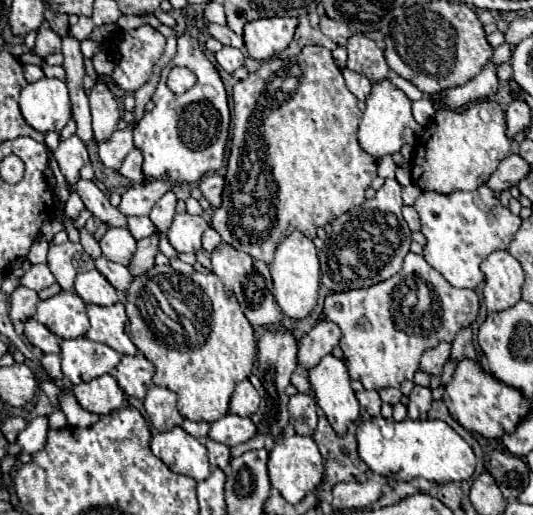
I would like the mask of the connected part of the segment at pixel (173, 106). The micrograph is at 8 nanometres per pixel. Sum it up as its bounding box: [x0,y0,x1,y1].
[134,34,230,182]

